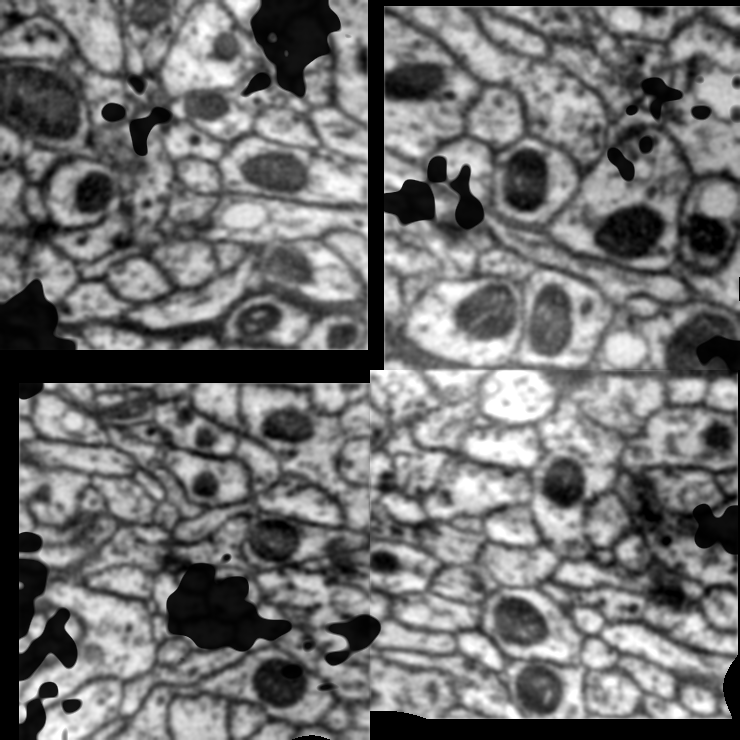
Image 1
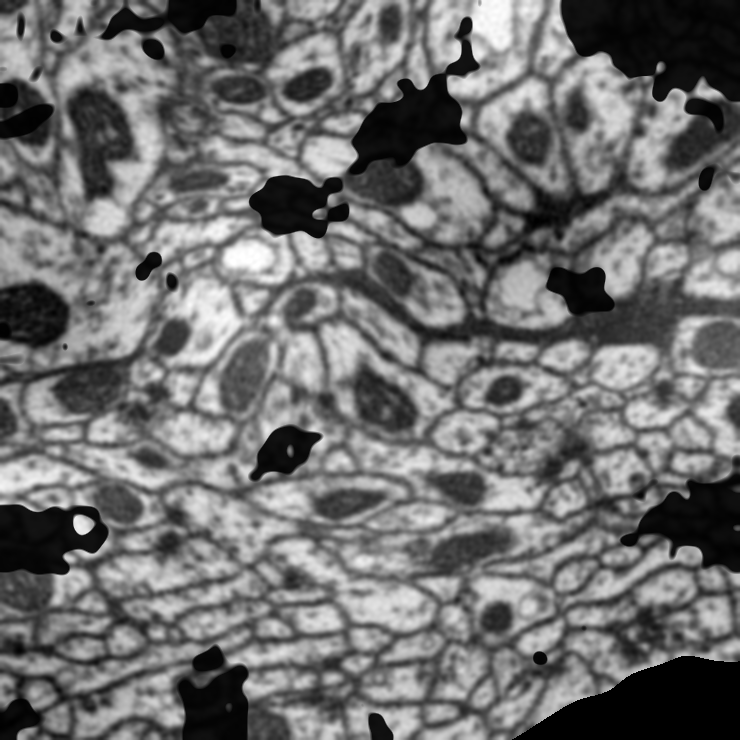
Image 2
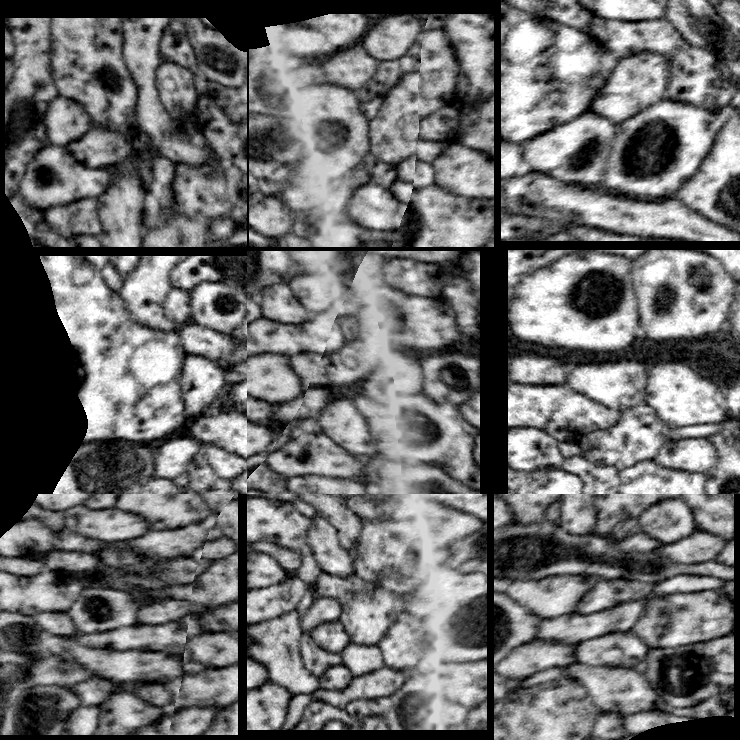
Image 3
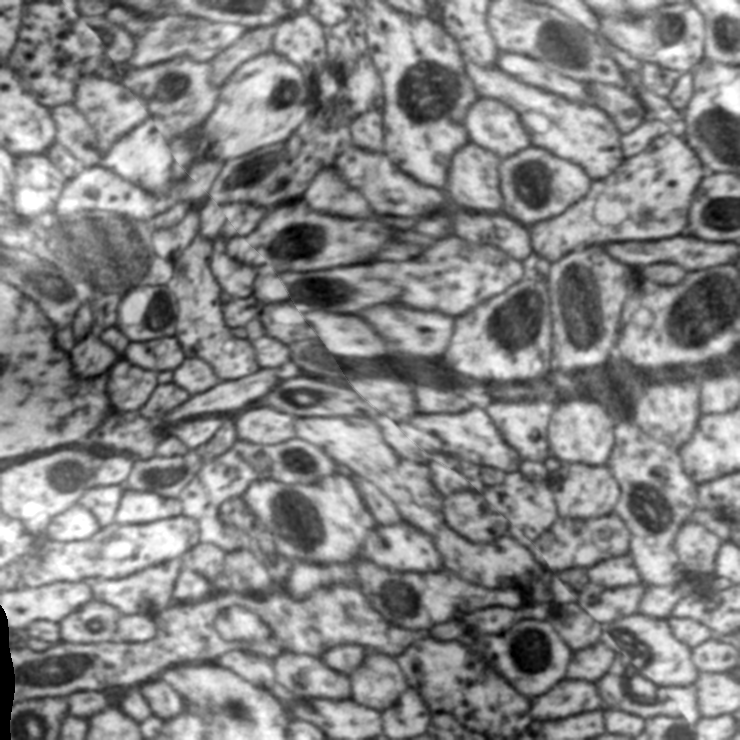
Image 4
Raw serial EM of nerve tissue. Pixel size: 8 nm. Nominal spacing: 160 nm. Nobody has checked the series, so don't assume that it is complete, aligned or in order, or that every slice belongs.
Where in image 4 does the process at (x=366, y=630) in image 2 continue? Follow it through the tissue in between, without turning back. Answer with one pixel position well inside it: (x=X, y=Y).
(x=344, y=720)

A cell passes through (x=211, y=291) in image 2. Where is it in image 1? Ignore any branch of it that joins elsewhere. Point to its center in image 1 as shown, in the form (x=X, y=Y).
(x=117, y=344)

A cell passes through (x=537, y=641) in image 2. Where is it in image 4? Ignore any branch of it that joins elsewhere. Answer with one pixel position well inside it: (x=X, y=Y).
(x=576, y=730)

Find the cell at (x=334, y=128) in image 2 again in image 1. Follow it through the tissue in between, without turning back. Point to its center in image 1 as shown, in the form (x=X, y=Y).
(x=284, y=126)

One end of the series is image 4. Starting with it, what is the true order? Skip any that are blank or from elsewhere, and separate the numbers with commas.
4, 1, 3, 2

